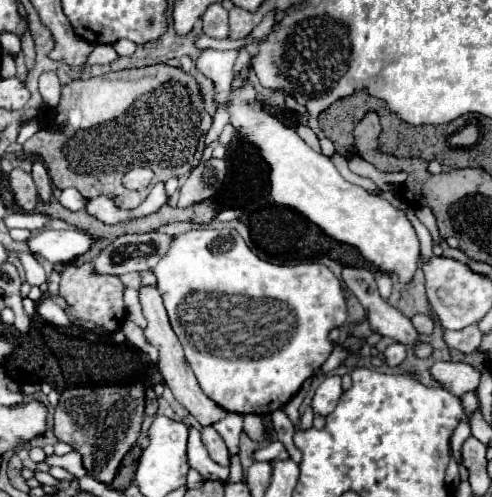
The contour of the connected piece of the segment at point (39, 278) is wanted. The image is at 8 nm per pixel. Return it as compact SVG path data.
M18 252L16 254L20 258L20 262L24 264L24 270L26 270L26 282L32 284L32 286L40 286L42 282L46 282L46 274L42 274L42 266L38 264L38 260L28 254L28 252Z

